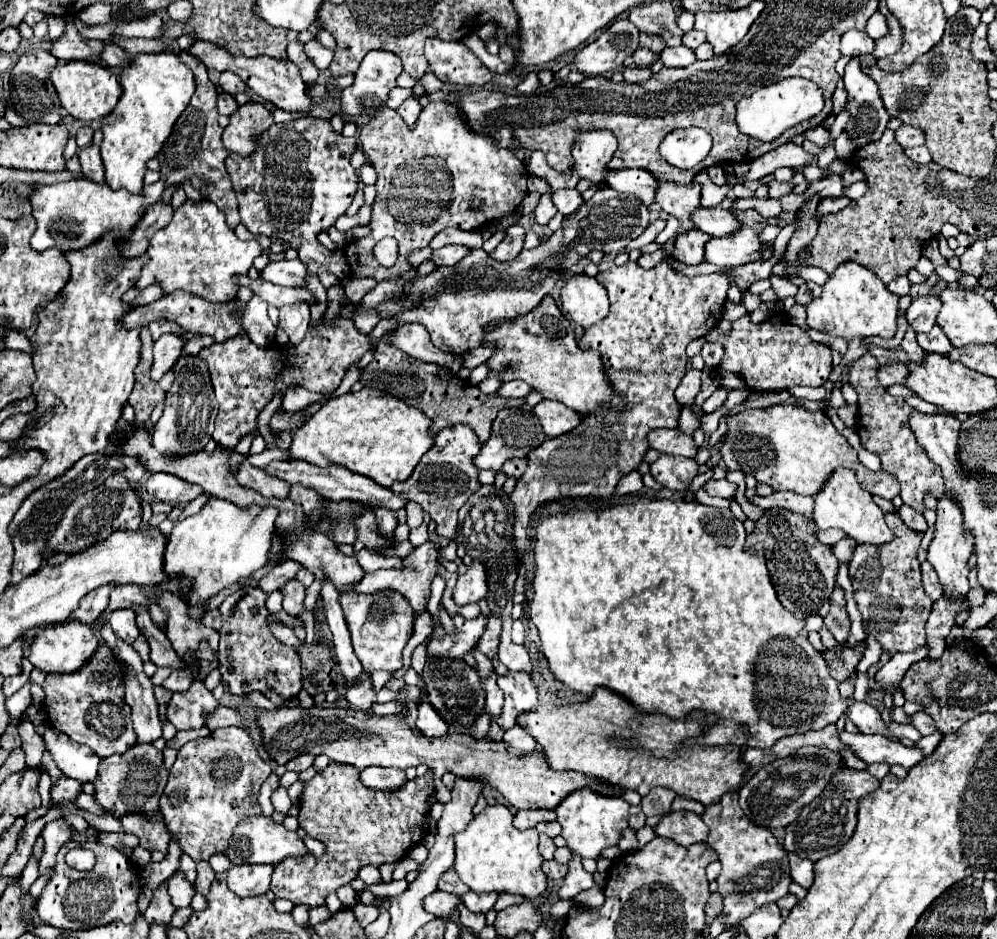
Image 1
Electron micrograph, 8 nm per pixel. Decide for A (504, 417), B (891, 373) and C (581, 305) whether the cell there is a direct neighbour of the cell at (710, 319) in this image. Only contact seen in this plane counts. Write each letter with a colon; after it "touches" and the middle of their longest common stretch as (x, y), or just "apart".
A: touches (535, 447)
B: apart
C: touches (608, 302)

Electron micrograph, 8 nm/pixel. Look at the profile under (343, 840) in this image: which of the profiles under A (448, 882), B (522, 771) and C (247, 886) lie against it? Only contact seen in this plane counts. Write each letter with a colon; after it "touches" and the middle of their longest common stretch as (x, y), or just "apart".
A: apart
B: touches (346, 763)
C: touches (270, 877)

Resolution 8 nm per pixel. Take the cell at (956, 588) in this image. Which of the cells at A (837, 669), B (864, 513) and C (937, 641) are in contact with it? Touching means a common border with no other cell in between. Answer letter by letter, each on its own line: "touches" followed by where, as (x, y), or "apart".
A: apart
B: apart
C: touches (955, 597)

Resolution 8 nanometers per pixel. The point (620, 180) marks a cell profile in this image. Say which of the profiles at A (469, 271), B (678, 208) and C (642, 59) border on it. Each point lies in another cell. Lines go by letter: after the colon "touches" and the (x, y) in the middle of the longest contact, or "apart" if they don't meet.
A: touches (628, 193)
B: touches (654, 192)
C: apart

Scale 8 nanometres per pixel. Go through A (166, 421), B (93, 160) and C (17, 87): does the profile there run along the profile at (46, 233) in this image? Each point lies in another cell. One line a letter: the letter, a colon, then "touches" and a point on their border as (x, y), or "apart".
A: apart
B: touches (92, 180)
C: apart

